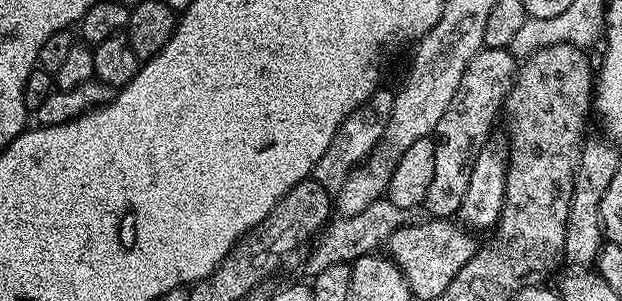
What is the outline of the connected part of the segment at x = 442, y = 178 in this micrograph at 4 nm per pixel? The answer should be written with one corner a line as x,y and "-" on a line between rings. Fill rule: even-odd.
483,47
469,62
469,66
465,66
461,86
457,86
457,94
453,94
449,110
441,114
441,122
437,122
433,133
434,163
437,166
433,170
433,179
422,203
428,217
446,220
458,213
465,198
465,190
469,187
469,177
473,175
477,154
481,154
481,146
493,135
491,127
504,111
516,71
517,59
506,48

